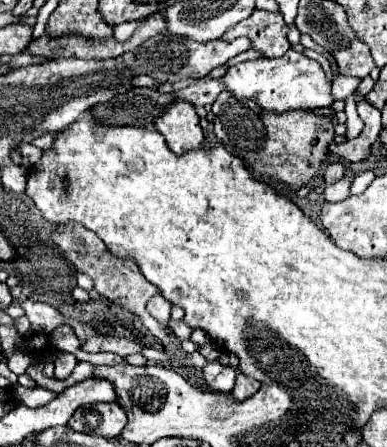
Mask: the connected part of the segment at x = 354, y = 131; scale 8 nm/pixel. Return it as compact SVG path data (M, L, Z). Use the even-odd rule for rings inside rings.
M348 102L344 112L346 112L347 116L345 123L346 138L348 138L348 140L352 140L352 138L360 136L360 132L364 130L364 122L362 122L360 116L358 116L358 112L356 112L356 106L354 106L354 102Z

